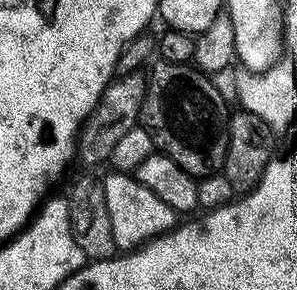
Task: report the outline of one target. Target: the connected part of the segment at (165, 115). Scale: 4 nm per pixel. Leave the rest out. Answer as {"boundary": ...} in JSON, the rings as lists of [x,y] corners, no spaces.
{"boundary":[[[162,60],[155,64],[146,73],[139,124],[152,136],[153,146],[174,159],[174,163],[191,177],[201,179],[219,174],[227,155],[228,127],[223,109],[226,102],[216,90],[215,80],[191,64],[179,65]]]}

